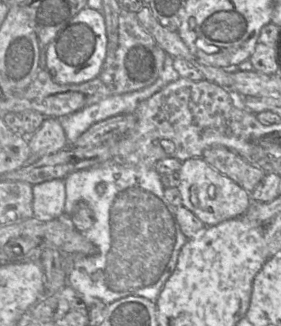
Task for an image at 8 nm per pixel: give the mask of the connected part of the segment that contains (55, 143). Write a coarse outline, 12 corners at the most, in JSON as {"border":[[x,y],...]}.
{"border":[[57,118],[26,139],[34,158],[69,146]]}

